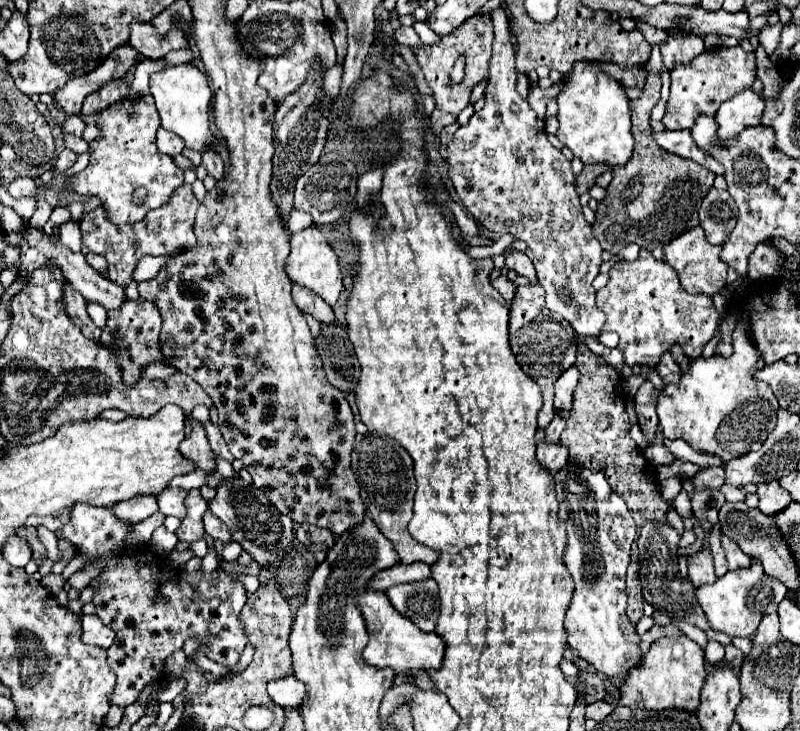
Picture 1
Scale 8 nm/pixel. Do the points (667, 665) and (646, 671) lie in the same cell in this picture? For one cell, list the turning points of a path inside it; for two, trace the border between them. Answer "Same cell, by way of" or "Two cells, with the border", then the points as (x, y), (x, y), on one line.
Same cell, by way of (657, 669)

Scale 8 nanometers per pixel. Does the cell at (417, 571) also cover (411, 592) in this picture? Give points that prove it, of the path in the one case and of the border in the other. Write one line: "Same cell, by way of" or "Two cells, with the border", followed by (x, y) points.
Two cells, with the border (386, 592), (390, 587), (399, 584), (415, 583), (418, 581), (428, 581), (428, 579), (433, 578)

